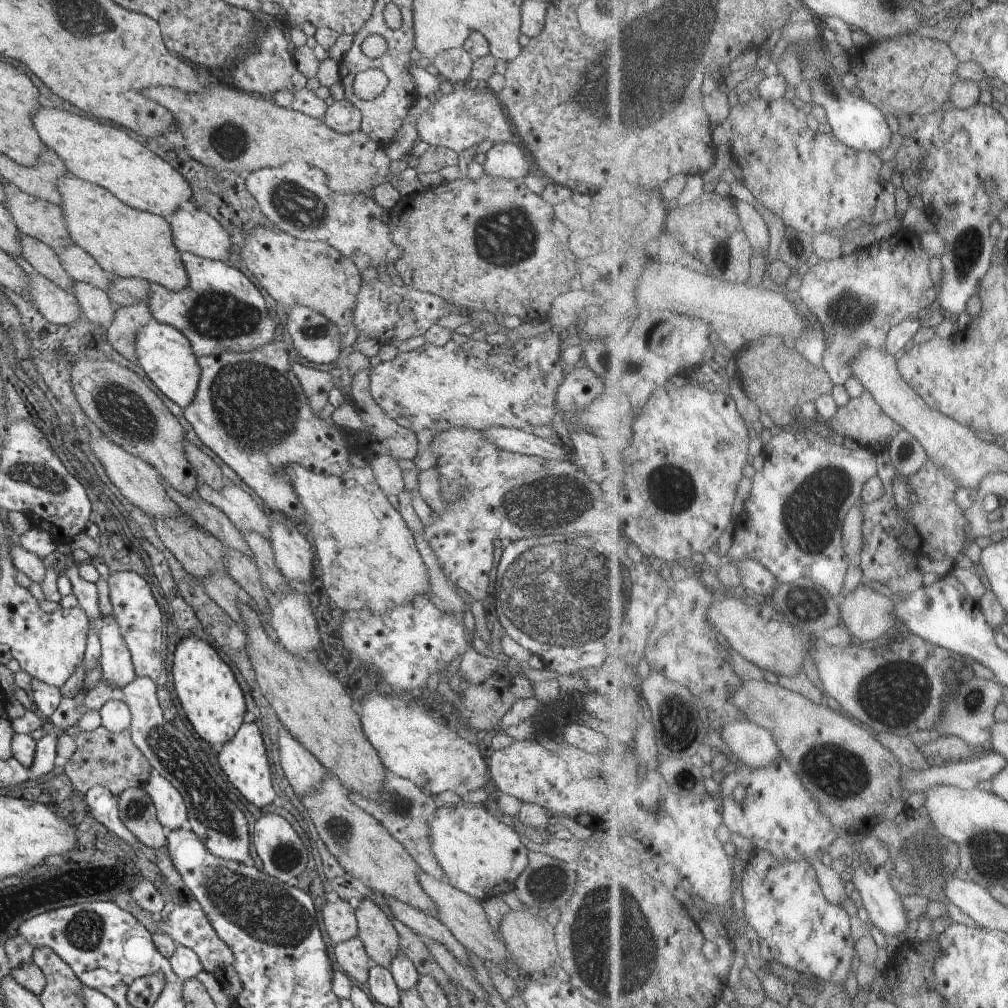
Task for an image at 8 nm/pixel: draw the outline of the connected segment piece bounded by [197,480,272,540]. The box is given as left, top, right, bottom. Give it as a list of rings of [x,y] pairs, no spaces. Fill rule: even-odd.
[[[199,480],[197,497],[220,508],[242,535],[255,532],[270,540],[270,517],[266,517],[258,502],[241,486],[227,482],[222,490],[214,490]]]

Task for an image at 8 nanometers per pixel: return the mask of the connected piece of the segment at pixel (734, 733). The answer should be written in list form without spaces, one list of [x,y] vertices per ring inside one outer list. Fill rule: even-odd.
[[[752,720],[728,724],[720,735],[739,763],[758,770],[770,768],[785,756],[776,735]]]

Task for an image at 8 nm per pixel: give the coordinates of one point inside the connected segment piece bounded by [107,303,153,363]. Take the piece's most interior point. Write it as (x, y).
(122, 334)

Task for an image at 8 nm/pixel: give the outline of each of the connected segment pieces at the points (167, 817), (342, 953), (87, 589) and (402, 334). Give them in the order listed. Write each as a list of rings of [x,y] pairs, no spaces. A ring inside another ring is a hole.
[[[153,772],[144,784],[144,788],[156,808],[158,822],[166,830],[187,827],[188,815],[184,799],[167,778]]]
[[[357,935],[346,942],[334,946],[334,956],[338,966],[346,972],[349,978],[358,982],[366,982],[371,968],[371,962],[366,954],[363,942]]]
[[[64,554],[67,559],[67,568],[65,571],[66,578],[70,580],[73,593],[78,599],[79,606],[88,616],[92,624],[101,624],[102,613],[98,604],[98,589],[96,583],[91,583],[80,576],[76,562],[72,560],[71,554]]]
[[[374,280],[371,282],[362,281],[360,292],[358,292],[355,309],[353,310],[353,320],[358,326],[364,326],[364,330],[370,336],[378,336],[386,334],[382,340],[386,340],[386,345],[390,344],[390,340],[394,340],[396,336],[396,344],[412,336],[423,335],[428,328],[436,325],[436,322],[442,316],[448,316],[448,308],[443,298],[435,294],[419,291],[410,288],[408,285],[398,286],[382,280]],[[366,318],[374,318],[372,324],[364,324],[362,320]],[[368,326],[368,328],[366,328]],[[396,332],[396,334],[394,334]]]

